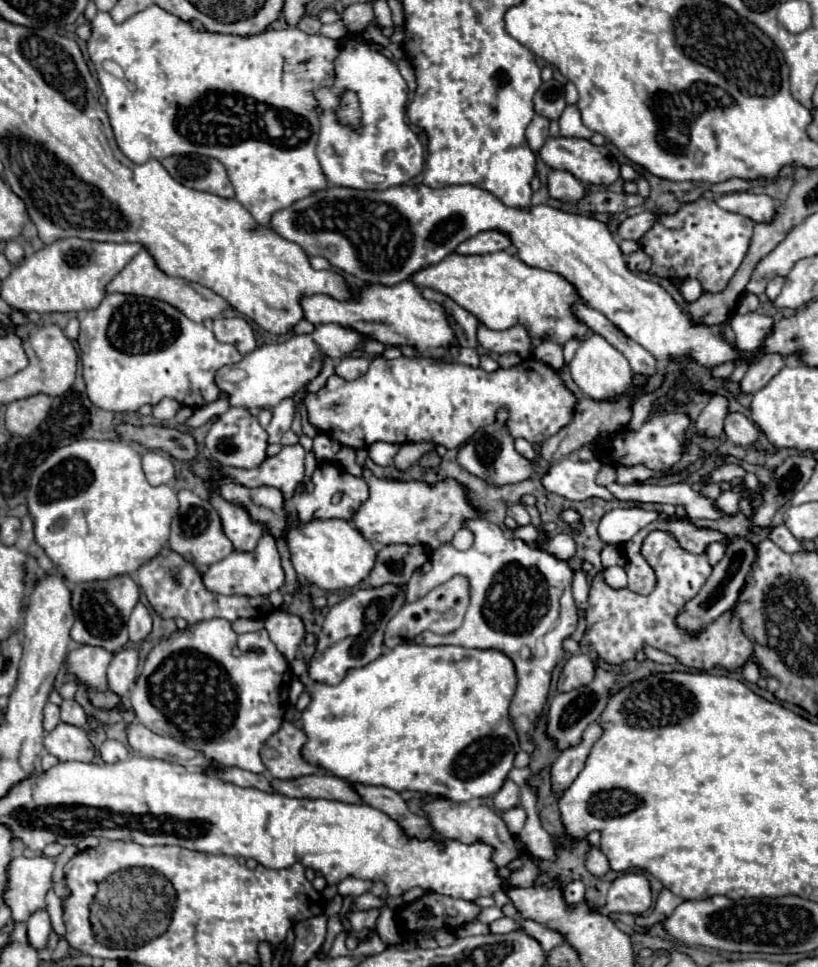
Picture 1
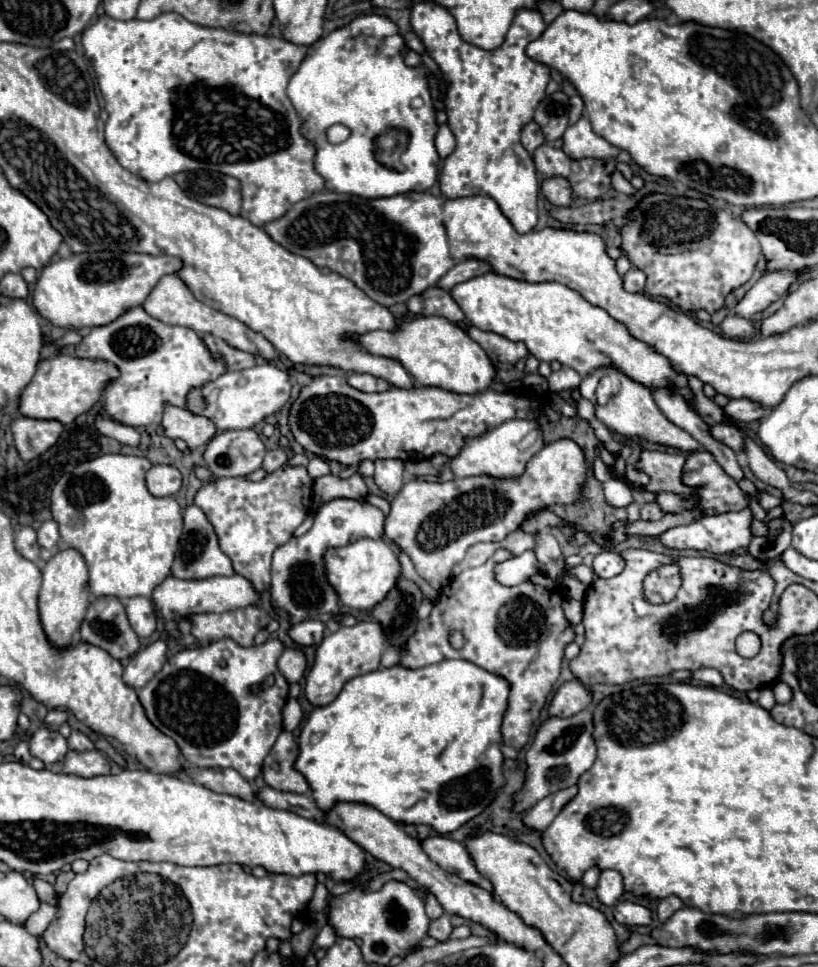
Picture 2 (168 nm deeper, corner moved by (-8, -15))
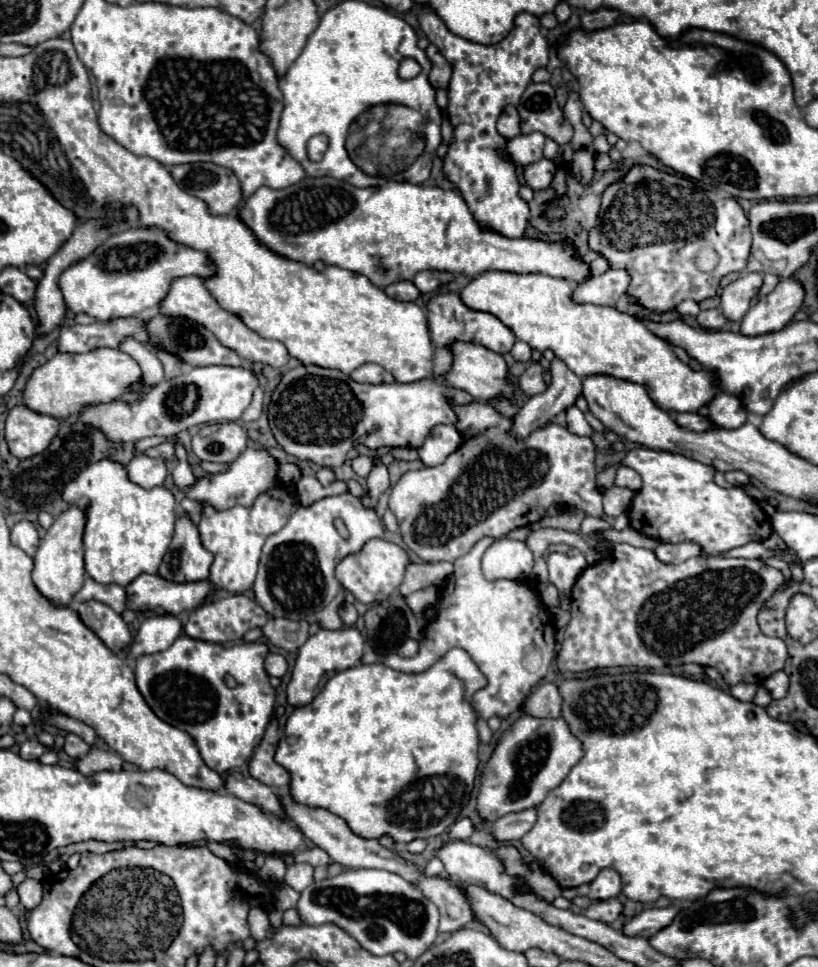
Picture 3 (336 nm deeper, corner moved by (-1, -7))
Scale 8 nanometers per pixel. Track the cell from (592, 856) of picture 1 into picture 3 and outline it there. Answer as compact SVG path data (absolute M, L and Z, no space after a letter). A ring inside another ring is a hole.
M604 868L600 870L600 874L596 876L596 880L592 880L590 884L590 898L592 900L608 900L608 898L616 898L622 890L622 882L620 882L620 874L616 870Z

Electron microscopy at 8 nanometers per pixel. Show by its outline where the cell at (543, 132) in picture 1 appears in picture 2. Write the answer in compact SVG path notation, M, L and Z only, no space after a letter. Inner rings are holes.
M535 122L527 124L527 128L523 128L521 140L523 140L523 146L527 148L529 154L533 154L541 144L545 144L545 136L543 136L539 124L535 124Z

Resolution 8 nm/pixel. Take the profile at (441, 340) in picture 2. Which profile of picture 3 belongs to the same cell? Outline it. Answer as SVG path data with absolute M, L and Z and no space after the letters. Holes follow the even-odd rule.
M456 342L452 346L452 352L454 352L454 364L452 364L452 370L446 376L450 386L466 390L476 400L482 400L482 402L500 400L500 398L506 398L510 404L516 402L514 384L508 380L508 366L506 366L506 360L502 358L502 354L490 352L484 346L464 344L464 342Z

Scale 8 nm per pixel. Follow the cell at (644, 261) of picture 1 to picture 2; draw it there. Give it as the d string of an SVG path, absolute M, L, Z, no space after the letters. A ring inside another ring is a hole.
M635 266L623 276L625 288L627 288L629 292L643 292L643 288L645 288L645 280L647 280L645 272L639 270L639 268L635 268Z

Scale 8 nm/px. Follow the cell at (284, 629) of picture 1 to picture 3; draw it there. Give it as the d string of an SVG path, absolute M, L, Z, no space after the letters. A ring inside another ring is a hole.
M268 654L264 660L264 670L268 676L282 678L288 672L288 662L282 654Z

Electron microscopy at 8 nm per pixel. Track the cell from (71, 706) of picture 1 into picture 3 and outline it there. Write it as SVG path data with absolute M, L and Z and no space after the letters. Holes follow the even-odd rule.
M66 734L64 752L66 752L70 758L78 760L78 758L84 758L84 756L90 752L90 746L88 746L82 738L78 738L78 736L74 736L74 734Z

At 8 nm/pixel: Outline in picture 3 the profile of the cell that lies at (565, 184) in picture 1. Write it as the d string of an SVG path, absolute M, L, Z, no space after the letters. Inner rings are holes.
M546 158L524 166L524 182L532 190L544 190L544 188L548 188L554 174L556 174L556 164L552 160L546 160Z

